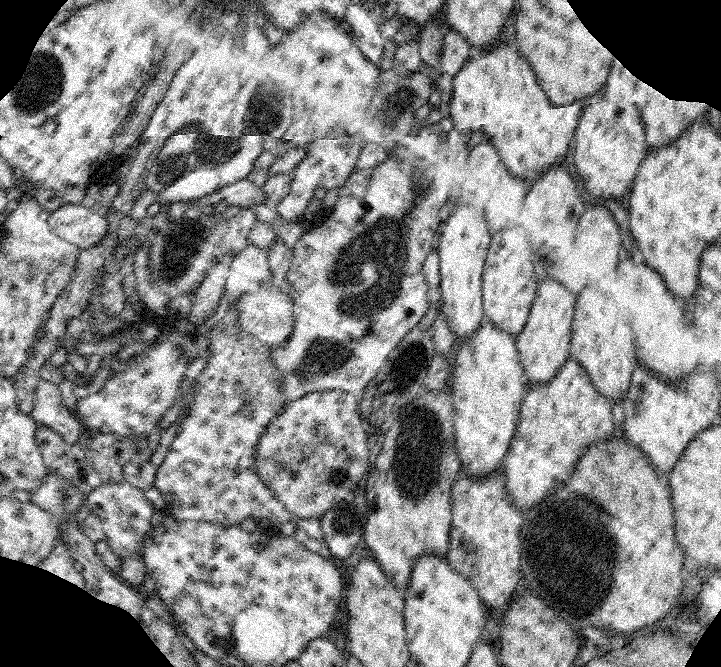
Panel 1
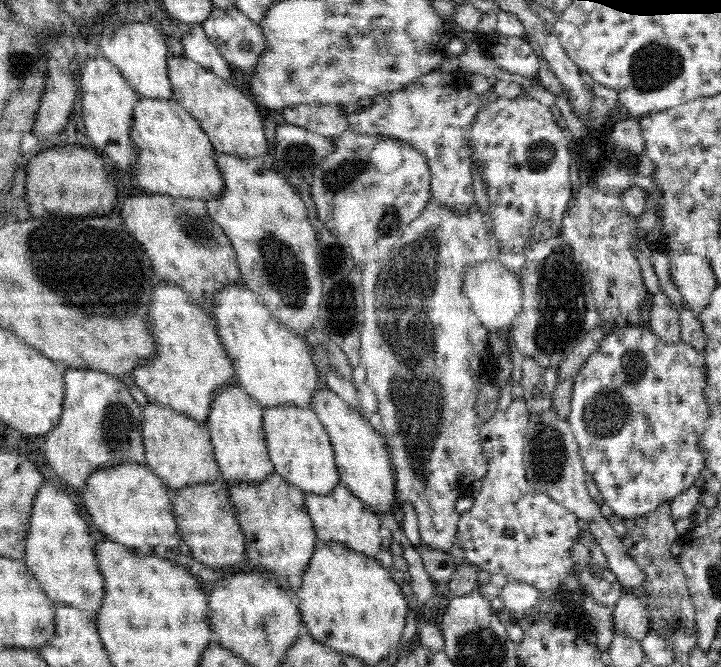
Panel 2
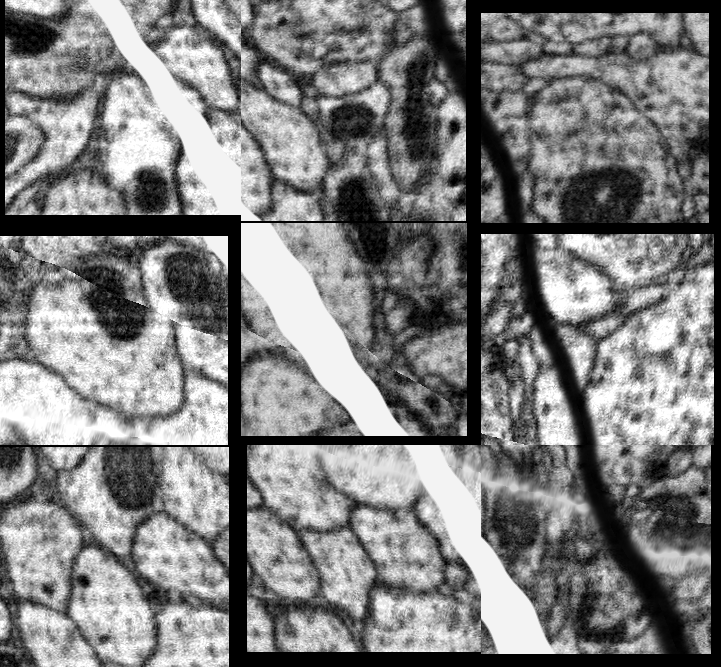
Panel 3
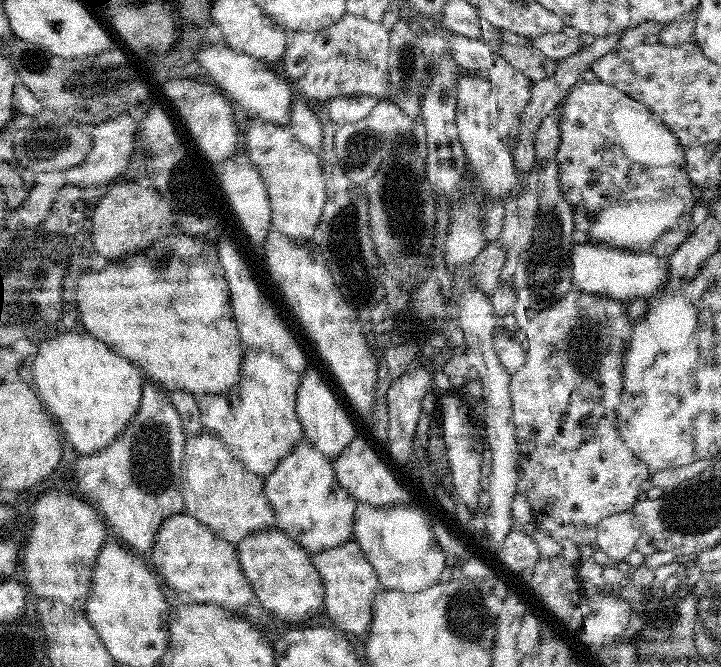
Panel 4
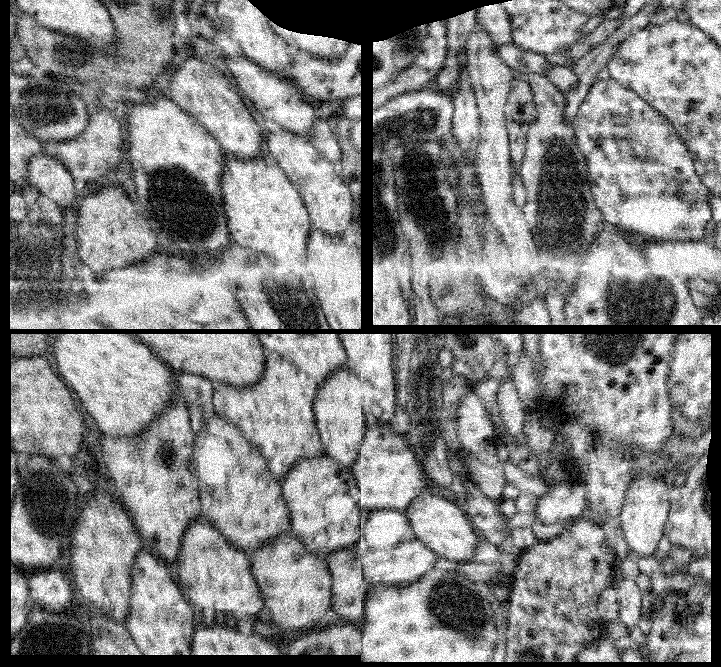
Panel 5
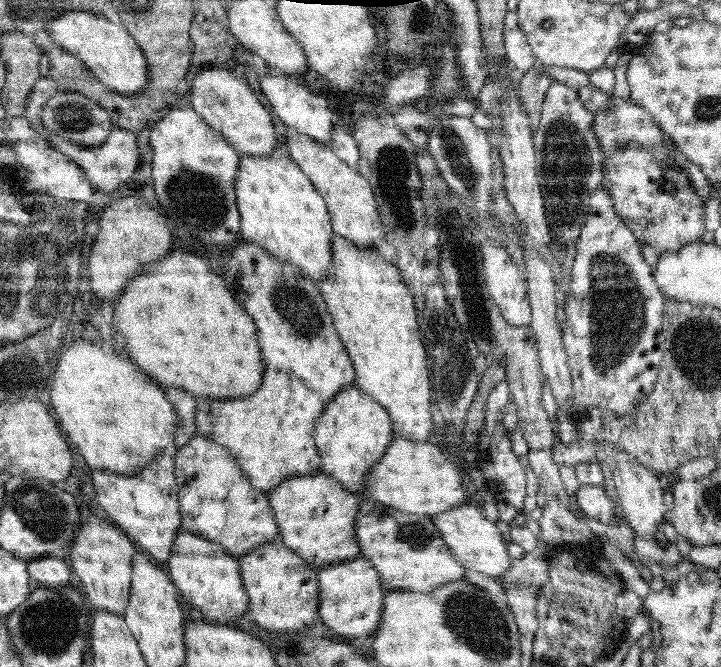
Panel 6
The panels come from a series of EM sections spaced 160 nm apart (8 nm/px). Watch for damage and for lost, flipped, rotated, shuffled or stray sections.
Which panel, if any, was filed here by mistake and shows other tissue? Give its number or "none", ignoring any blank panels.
none

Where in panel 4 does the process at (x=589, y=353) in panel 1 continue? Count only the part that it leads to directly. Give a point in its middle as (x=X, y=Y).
(x=219, y=490)

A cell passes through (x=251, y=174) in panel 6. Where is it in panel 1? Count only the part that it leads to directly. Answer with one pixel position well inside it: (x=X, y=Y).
(x=444, y=619)

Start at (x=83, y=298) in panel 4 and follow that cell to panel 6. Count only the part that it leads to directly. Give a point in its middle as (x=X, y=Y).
(x=184, y=328)

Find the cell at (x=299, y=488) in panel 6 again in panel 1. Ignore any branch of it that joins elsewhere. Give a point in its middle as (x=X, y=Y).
(x=543, y=345)

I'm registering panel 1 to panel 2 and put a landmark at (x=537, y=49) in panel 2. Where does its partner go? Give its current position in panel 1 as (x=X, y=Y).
(x=75, y=491)

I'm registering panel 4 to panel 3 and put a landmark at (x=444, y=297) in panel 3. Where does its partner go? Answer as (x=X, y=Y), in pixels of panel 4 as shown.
(x=415, y=345)

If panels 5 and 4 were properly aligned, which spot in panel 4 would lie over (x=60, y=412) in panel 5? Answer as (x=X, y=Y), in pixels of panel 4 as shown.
(x=47, y=442)

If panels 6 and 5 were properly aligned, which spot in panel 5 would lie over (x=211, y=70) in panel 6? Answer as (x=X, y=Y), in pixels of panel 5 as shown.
(x=209, y=73)

